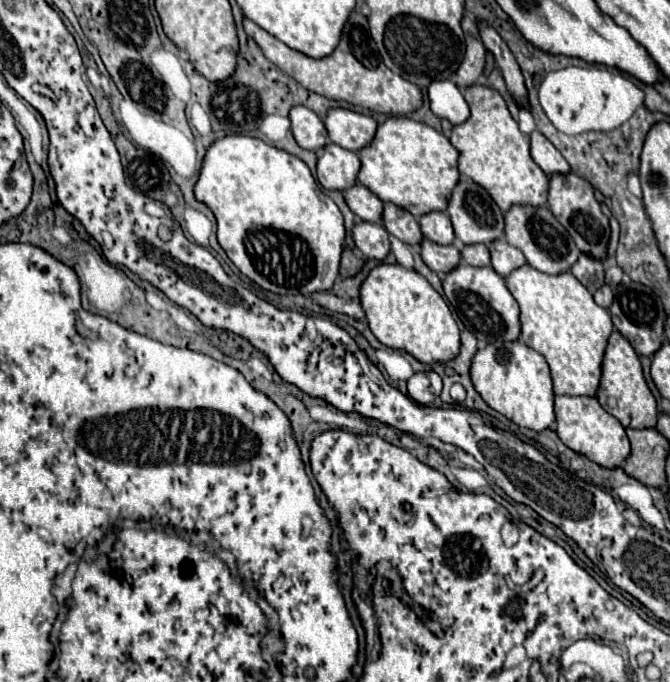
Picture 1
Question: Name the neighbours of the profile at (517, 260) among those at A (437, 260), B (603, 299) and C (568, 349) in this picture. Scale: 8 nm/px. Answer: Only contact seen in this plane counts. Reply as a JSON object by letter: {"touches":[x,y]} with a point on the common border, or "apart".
{"A":"apart","B":"apart","C":{"touches":[515,269]}}

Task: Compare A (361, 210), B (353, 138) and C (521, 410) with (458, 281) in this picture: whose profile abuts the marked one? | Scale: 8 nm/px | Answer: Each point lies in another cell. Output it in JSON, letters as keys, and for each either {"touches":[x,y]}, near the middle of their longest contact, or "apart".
{"A":"apart","B":"apart","C":{"touches":[499,341]}}

